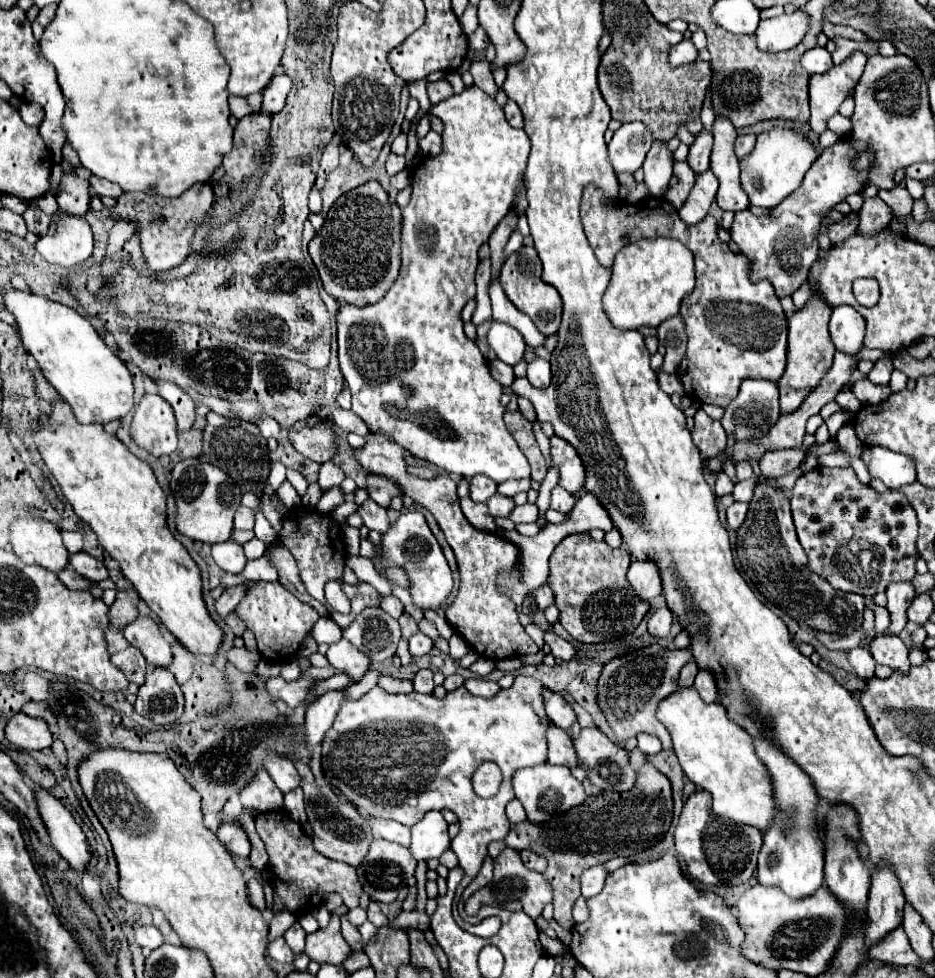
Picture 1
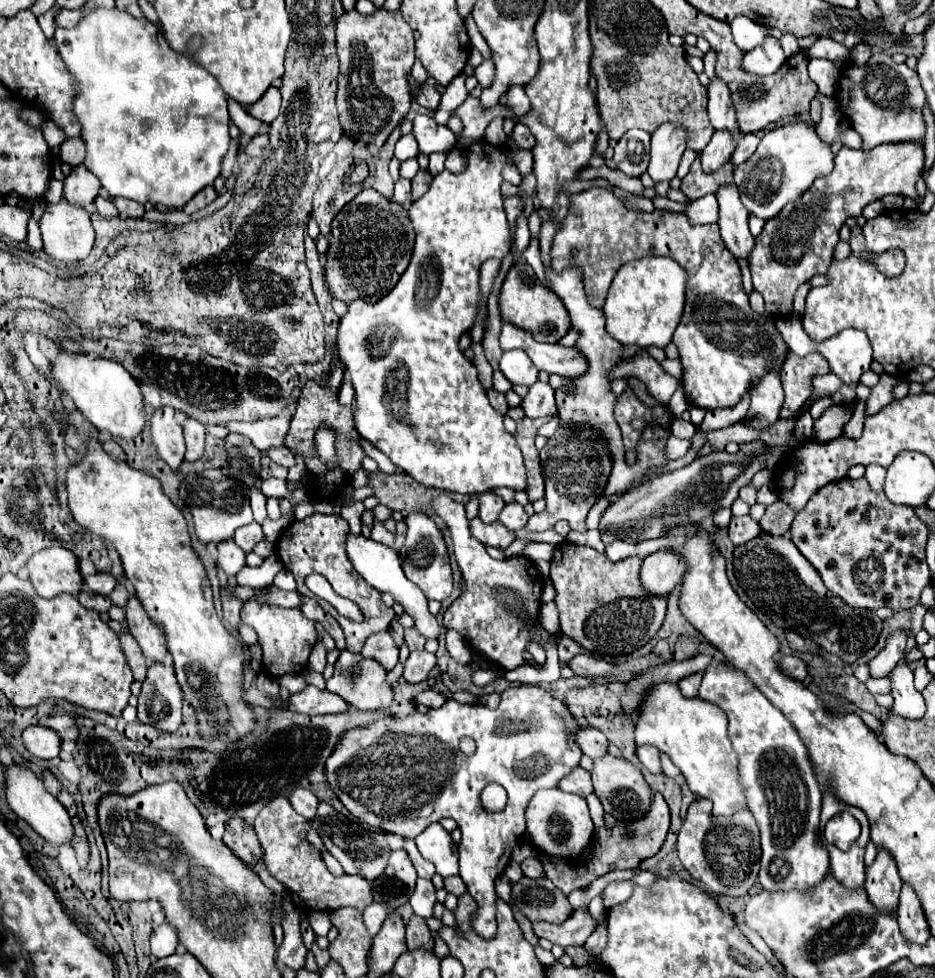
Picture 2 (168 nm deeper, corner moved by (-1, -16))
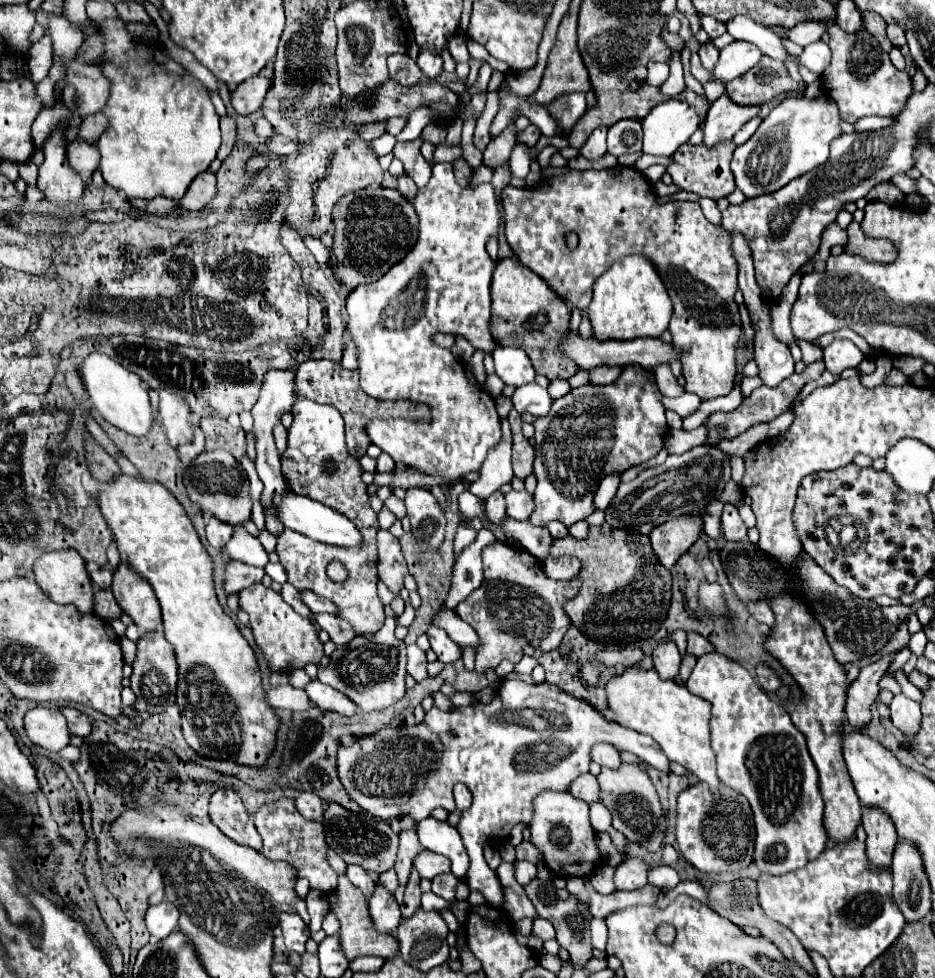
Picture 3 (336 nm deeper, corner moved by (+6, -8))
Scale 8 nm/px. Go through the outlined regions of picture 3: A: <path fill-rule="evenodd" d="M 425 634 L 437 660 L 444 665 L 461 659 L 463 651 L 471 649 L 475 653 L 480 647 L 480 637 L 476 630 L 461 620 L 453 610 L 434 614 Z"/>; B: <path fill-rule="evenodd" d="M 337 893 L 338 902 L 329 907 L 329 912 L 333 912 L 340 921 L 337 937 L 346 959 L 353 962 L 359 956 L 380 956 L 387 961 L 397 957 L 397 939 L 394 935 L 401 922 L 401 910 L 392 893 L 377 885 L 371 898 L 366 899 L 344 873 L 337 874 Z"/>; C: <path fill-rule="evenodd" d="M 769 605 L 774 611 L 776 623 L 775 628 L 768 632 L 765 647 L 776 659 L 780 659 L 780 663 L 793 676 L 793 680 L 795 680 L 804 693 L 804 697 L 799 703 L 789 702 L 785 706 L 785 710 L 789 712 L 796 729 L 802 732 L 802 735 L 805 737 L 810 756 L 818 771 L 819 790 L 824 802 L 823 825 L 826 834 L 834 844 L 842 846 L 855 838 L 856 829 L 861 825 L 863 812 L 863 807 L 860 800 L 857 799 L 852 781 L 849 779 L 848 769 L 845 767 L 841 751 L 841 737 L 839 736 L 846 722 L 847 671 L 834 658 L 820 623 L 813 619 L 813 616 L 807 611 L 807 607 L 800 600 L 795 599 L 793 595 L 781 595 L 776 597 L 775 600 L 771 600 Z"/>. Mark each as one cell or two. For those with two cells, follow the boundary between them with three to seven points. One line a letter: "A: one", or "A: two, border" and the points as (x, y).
A: two, border (430, 623), (438, 625), (462, 651)
B: two, border (368, 899), (368, 915), (372, 927), (380, 934), (391, 934), (393, 936)
C: one

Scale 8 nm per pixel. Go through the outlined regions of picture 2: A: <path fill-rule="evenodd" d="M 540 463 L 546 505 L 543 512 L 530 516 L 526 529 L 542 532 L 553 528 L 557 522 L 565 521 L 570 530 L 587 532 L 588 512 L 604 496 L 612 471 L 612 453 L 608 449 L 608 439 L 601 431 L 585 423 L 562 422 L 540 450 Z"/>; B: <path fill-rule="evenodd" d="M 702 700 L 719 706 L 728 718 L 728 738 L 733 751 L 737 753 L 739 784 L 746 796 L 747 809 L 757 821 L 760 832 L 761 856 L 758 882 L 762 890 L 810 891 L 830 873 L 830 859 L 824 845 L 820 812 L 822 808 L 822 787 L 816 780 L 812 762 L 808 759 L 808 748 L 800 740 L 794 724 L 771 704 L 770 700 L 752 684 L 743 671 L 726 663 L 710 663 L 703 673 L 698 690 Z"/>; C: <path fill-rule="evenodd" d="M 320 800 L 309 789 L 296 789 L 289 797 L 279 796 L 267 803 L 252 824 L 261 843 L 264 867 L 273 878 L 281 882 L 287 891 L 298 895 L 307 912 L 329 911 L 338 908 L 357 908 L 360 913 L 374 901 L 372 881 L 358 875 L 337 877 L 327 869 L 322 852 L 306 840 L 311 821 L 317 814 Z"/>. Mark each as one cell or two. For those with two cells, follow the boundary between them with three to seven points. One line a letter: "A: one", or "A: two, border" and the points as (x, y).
A: one
B: one
C: two, border (288, 797), (290, 805), (310, 821)

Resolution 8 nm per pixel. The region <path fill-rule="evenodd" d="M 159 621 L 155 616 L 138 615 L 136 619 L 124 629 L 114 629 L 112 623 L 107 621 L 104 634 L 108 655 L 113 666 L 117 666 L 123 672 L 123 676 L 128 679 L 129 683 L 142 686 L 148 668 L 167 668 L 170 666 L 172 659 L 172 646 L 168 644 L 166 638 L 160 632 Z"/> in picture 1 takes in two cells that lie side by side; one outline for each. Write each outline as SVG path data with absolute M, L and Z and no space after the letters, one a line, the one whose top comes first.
M138 615L136 619L124 627L126 640L139 652L142 652L148 668L167 668L172 659L172 646L160 632L159 621L155 616Z
M107 621L104 634L113 666L117 666L123 672L129 683L142 686L148 671L142 652L126 640L123 629L114 629L110 621Z

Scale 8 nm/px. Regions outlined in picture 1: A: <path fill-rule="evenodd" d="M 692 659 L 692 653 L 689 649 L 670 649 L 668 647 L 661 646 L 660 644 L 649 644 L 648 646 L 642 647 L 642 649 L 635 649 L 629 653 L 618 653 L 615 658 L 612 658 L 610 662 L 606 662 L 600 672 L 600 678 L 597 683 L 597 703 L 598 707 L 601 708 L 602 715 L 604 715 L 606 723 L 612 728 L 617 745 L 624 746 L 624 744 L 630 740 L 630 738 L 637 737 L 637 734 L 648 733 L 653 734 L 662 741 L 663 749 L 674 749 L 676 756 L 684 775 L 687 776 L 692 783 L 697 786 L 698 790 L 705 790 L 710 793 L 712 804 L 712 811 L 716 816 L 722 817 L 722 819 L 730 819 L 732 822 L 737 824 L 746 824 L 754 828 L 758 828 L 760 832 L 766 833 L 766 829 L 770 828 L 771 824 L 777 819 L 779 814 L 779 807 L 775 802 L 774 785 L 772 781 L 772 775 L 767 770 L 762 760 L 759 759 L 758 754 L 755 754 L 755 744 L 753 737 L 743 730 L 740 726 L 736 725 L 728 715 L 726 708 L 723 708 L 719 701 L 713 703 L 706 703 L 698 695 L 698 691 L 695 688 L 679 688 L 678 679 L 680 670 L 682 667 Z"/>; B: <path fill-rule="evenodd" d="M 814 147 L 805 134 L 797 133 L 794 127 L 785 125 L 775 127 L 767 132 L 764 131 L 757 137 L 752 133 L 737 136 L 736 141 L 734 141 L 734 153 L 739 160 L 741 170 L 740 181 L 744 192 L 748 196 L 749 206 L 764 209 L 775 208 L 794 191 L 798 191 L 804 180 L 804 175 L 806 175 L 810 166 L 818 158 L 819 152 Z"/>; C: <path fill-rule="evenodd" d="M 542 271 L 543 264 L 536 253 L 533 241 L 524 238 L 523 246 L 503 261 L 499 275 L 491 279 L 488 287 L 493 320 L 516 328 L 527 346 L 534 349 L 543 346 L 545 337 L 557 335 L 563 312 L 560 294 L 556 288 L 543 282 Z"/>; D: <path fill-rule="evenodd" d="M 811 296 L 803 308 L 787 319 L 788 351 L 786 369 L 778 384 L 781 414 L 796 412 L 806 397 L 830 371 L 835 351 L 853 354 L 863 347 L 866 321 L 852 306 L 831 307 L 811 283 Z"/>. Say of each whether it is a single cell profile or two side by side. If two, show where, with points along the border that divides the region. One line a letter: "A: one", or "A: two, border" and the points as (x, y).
A: two, border (679, 689), (662, 699), (655, 711), (657, 719), (669, 733), (673, 747)
B: two, border (756, 137), (751, 151), (739, 161)
C: two, border (498, 276), (499, 284), (505, 295), (533, 321), (535, 327), (544, 337)
D: two, border (833, 307), (828, 321), (828, 331), (833, 346), (836, 349)

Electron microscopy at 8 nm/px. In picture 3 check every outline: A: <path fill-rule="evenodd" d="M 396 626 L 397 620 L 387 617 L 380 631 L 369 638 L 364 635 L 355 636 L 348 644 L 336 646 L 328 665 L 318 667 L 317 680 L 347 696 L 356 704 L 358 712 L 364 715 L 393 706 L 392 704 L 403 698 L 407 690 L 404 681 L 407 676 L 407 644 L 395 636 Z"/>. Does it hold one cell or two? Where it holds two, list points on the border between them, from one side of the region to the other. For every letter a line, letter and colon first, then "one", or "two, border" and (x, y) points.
A: one

